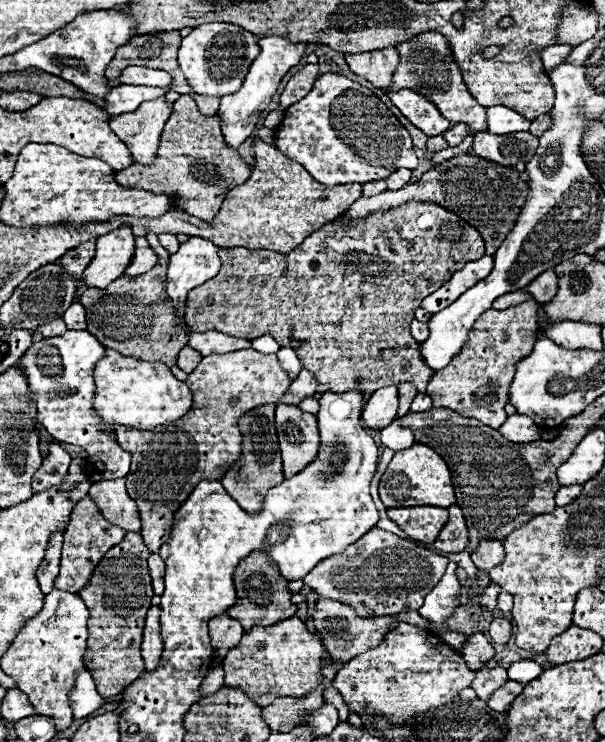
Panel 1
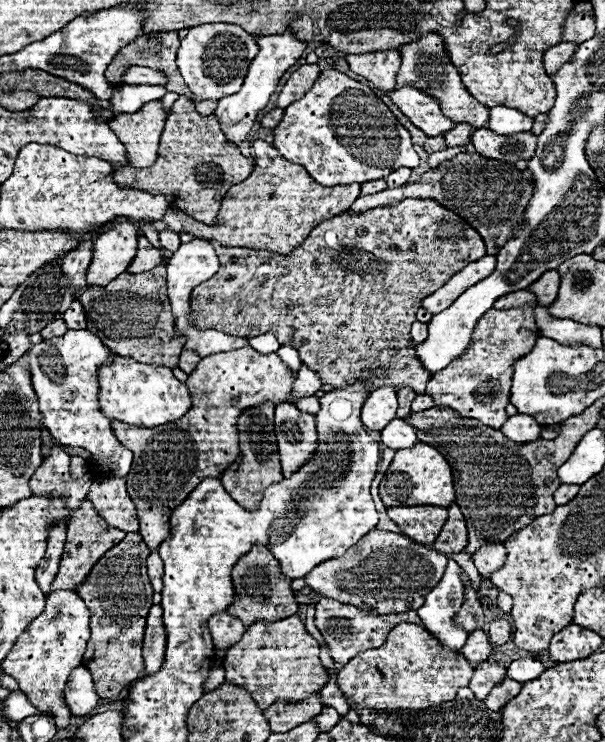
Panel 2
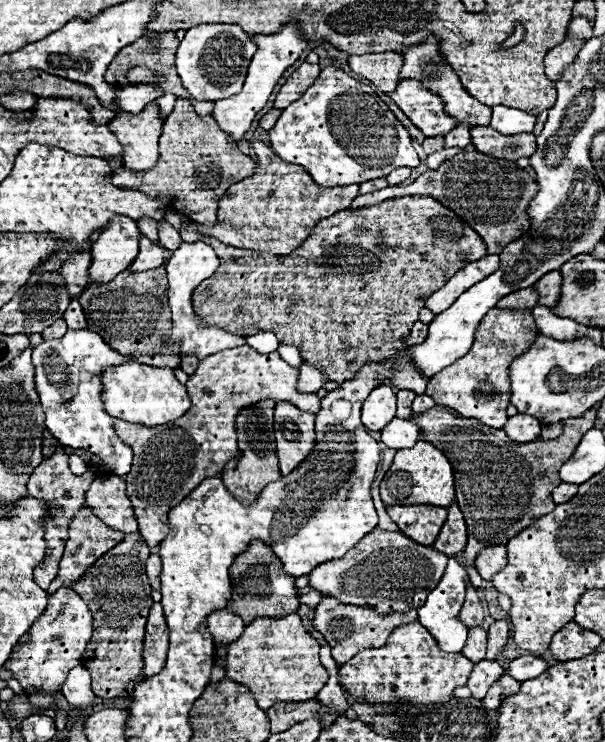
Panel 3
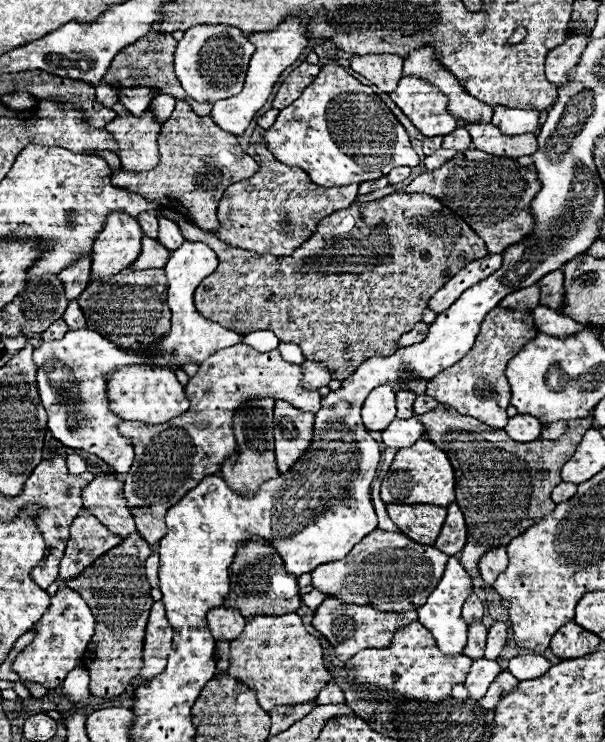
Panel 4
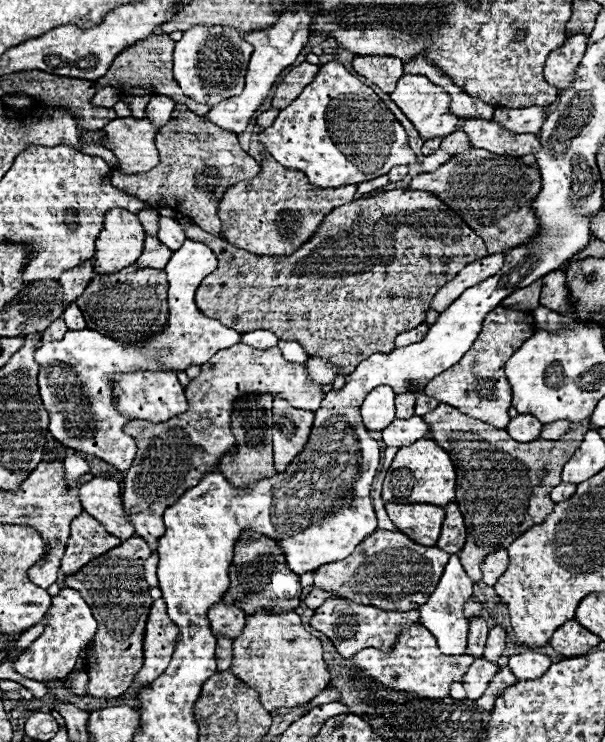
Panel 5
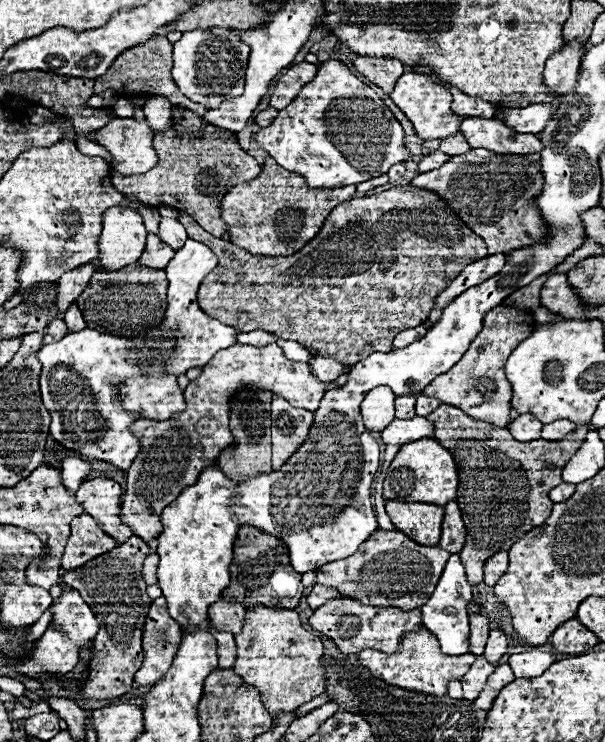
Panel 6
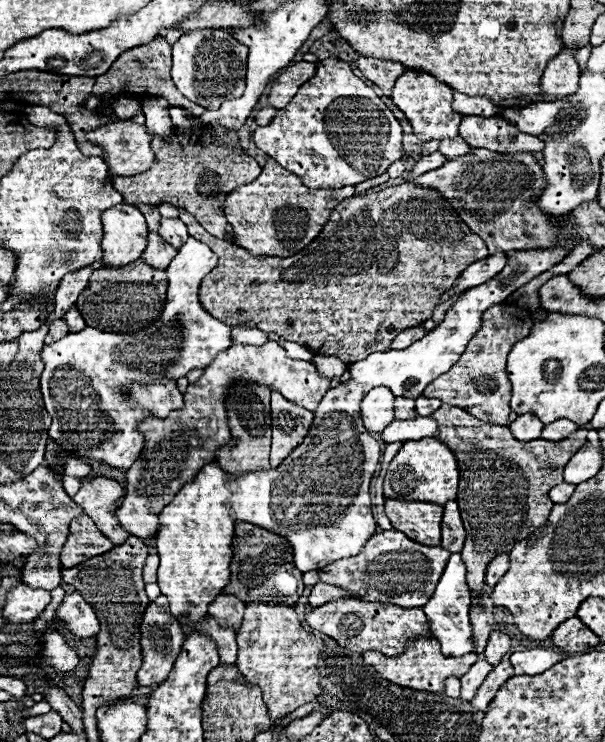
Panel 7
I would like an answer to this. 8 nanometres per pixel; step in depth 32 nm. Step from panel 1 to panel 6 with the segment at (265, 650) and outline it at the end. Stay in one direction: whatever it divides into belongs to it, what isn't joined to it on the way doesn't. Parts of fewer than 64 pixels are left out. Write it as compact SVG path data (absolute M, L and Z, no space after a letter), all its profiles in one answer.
M258 606L246 612L244 628L236 636L236 660L232 668L246 684L260 690L262 702L270 714L280 710L292 712L324 692L328 676L322 666L322 650L320 638L304 630L294 610Z

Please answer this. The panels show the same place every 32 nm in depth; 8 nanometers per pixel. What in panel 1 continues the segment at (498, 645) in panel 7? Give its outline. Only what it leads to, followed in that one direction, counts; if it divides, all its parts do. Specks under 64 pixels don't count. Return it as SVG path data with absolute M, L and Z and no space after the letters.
M500 616L500 618L494 618L494 620L490 622L490 626L488 626L490 638L492 638L494 642L500 642L500 644L506 644L506 642L510 640L512 630L514 630L512 622L510 622L508 618L502 618L502 616Z

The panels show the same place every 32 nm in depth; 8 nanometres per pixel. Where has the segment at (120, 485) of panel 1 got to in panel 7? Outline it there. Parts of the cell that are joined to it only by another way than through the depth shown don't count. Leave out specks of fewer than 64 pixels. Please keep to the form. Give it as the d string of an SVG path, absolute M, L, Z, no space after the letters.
M94 478L90 482L84 482L74 494L74 500L84 508L84 514L88 514L102 530L102 534L112 538L116 546L124 544L130 536L130 532L124 530L116 518L118 500L122 496L122 486L116 480L108 478Z

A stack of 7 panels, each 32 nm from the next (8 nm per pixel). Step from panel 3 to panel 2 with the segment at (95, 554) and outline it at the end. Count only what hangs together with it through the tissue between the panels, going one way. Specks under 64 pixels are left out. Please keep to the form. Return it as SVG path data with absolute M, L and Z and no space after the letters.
M82 500L80 506L74 510L74 514L68 520L68 530L66 530L66 542L64 542L64 552L62 552L62 562L60 562L60 572L56 580L52 582L54 590L76 590L90 574L92 566L96 560L100 560L112 546L116 546L124 538L124 530L108 526L98 512L94 510L90 500Z

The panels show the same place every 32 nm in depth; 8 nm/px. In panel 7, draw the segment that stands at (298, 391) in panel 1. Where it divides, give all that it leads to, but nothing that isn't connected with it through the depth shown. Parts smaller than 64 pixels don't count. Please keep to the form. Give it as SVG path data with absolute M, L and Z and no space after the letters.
M314 356L312 364L316 366L316 372L322 378L328 378L328 380L334 380L334 378L342 376L344 370L346 370L346 364L336 360L336 358L332 358L332 356Z

